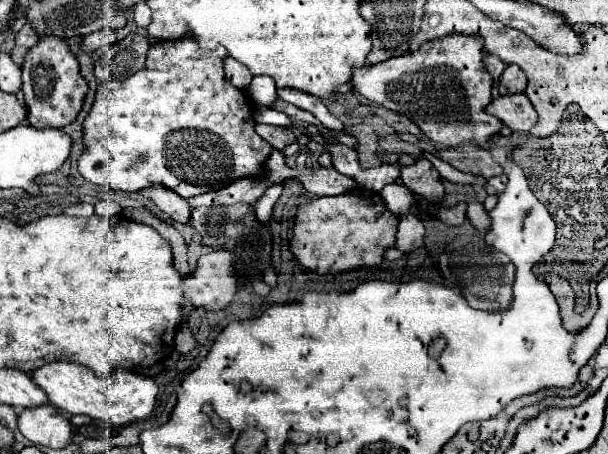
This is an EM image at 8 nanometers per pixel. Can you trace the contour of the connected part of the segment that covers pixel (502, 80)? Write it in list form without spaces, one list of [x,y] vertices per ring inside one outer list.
[[[507,65],[507,69],[499,77],[499,93],[501,95],[523,93],[525,87],[527,87],[527,77],[523,75],[523,71],[515,65]]]

